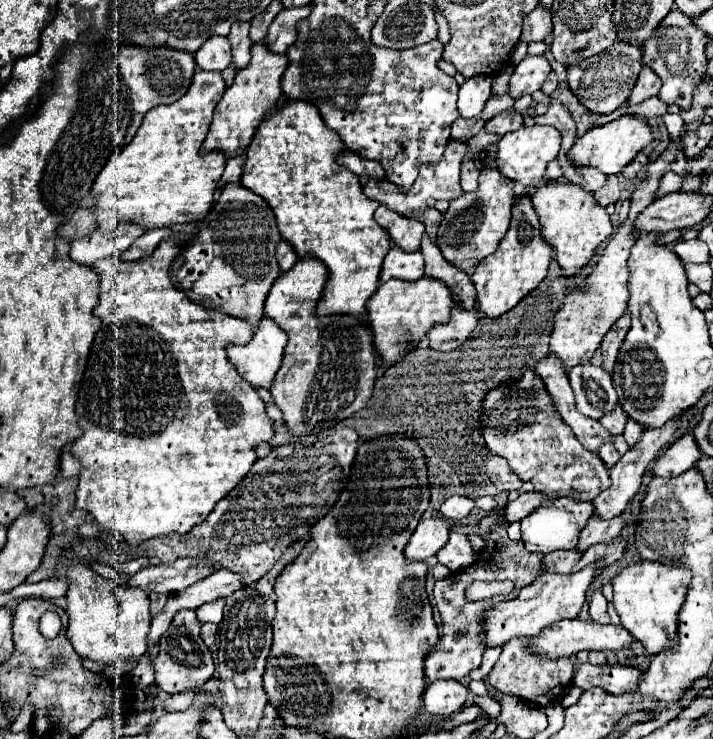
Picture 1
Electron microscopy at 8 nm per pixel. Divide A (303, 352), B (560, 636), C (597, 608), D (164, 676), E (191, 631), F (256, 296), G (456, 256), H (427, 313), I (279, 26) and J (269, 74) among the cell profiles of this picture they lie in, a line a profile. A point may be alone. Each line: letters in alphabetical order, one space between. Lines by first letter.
A
B
C
D E
F
G
H
I
J

